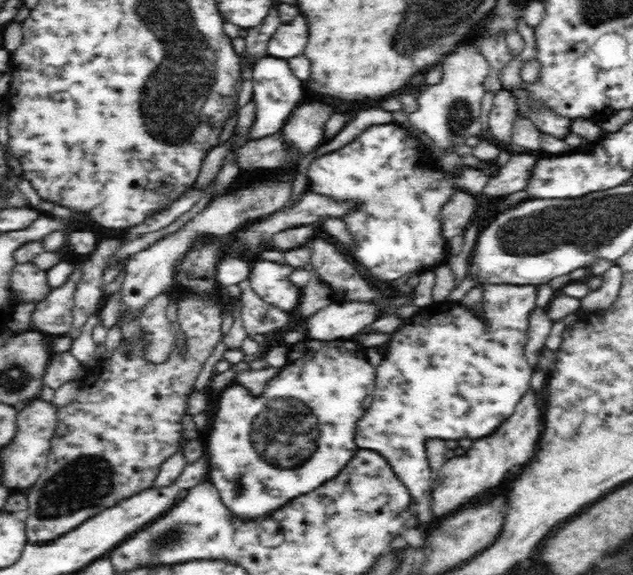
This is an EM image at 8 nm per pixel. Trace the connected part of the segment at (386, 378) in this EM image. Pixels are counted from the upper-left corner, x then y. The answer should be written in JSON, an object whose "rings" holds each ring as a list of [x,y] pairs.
{"rings":[[[490,284],[484,288],[483,304],[485,307],[485,320],[489,320],[489,324],[483,324],[481,320],[473,318],[467,310],[459,308],[457,306],[449,306],[449,304],[431,304],[427,310],[423,308],[419,314],[407,318],[403,322],[403,326],[393,334],[393,340],[389,342],[389,352],[385,356],[385,362],[377,368],[377,390],[375,390],[375,400],[373,400],[373,406],[369,408],[369,412],[365,414],[365,418],[361,418],[357,422],[357,446],[359,448],[367,448],[367,450],[375,450],[379,452],[385,460],[390,464],[393,472],[397,475],[397,478],[401,480],[401,483],[405,485],[405,488],[409,495],[410,502],[408,503],[407,510],[409,516],[415,516],[417,518],[417,524],[415,524],[415,532],[421,536],[422,540],[427,538],[427,532],[429,532],[431,522],[433,522],[433,511],[431,501],[431,484],[435,480],[435,472],[429,470],[429,462],[427,462],[427,442],[429,440],[435,440],[435,438],[441,438],[441,440],[461,440],[461,438],[473,438],[473,440],[479,440],[485,438],[485,436],[491,436],[515,410],[517,402],[531,390],[531,376],[534,372],[529,370],[529,363],[525,356],[525,346],[528,341],[527,331],[529,330],[529,314],[531,314],[531,308],[536,307],[536,286],[533,284]]]}

